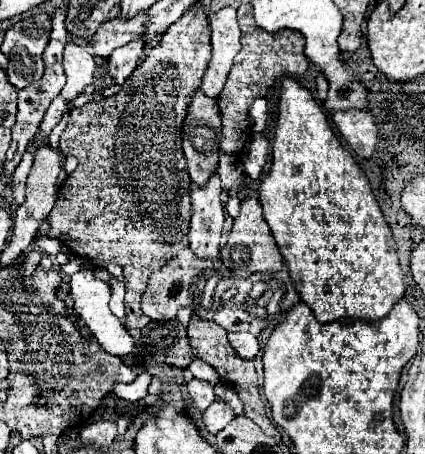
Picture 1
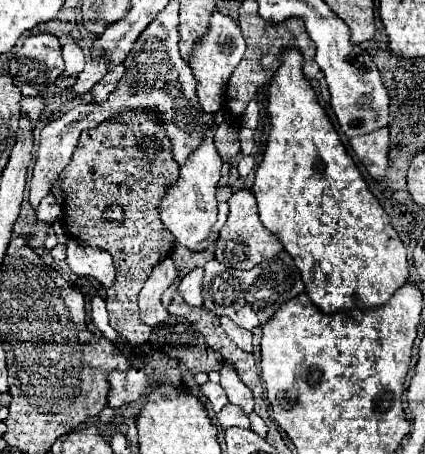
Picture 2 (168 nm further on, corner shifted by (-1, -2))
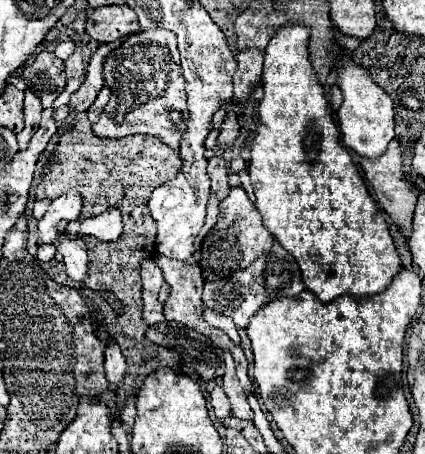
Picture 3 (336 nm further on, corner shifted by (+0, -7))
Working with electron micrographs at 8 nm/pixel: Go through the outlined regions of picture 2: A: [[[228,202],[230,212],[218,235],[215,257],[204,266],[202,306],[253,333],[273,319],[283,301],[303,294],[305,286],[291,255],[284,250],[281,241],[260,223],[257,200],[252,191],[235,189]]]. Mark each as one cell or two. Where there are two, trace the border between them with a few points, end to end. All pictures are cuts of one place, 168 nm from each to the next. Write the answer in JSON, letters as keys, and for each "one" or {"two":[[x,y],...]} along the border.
{"A":{"two":[[284,250],[247,269],[232,268],[214,258]]}}

